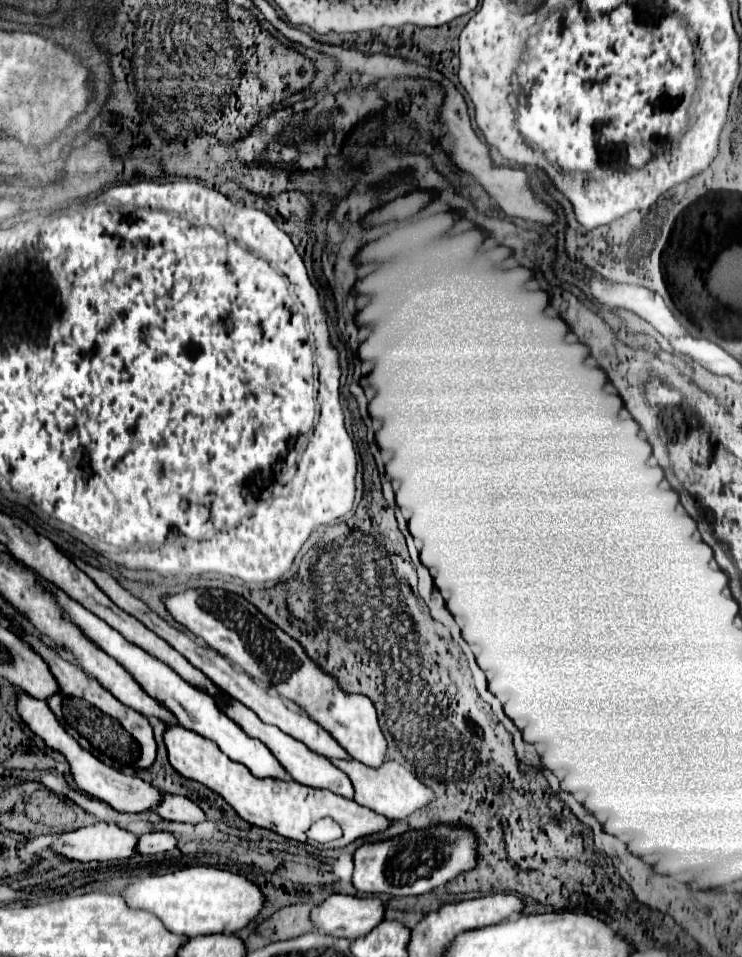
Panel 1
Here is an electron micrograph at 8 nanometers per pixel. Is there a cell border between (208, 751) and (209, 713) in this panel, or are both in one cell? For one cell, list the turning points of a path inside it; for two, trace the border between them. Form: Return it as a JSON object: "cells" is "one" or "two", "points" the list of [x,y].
{"cells":"two","points":[[174,723],[190,732],[195,732],[195,735],[204,736],[204,738],[212,740],[230,760],[241,762],[257,777]]}

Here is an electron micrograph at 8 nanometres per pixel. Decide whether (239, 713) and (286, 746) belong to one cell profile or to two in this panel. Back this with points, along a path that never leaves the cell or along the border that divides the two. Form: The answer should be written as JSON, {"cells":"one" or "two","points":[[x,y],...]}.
{"cells":"one","points":[[262,734]]}

